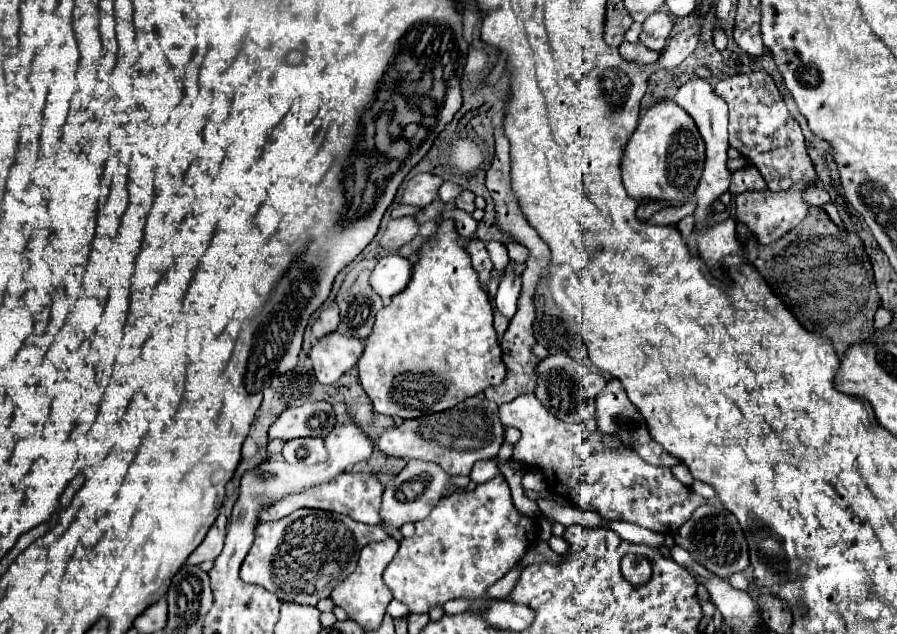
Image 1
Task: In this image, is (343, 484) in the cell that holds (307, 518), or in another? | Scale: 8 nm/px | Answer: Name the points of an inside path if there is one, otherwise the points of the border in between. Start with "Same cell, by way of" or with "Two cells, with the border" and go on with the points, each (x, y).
Two cells, with the border (259, 522), (277, 521), (291, 515), (298, 509), (308, 508), (338, 512), (342, 515), (348, 515), (354, 521), (368, 525), (376, 526), (381, 524)

